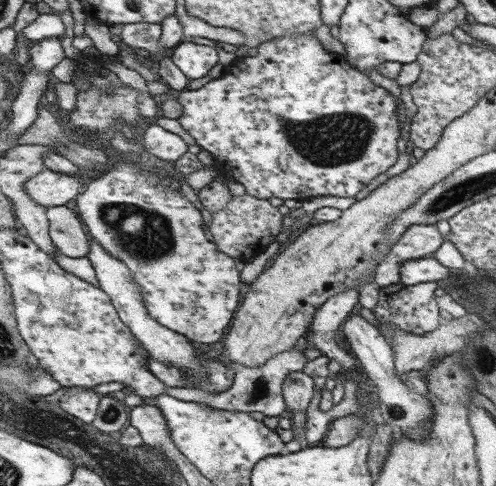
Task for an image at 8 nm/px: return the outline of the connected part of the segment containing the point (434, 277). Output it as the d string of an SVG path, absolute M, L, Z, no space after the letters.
M435 257L406 260L399 264L399 282L404 285L443 280L449 275L449 266L441 265Z

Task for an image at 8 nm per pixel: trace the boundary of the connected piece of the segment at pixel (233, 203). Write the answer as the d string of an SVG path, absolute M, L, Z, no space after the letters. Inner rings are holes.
M246 193L244 196L232 196L229 205L223 210L211 213L211 225L208 227L208 236L212 242L225 254L243 261L251 261L255 256L263 254L277 236L284 230L283 222L286 215L273 206L269 200L256 198Z

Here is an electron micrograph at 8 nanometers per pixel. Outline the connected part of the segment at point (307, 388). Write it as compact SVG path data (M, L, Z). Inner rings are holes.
M305 371L292 372L284 384L284 397L287 403L287 414L297 411L306 412L313 398L313 388L316 388L314 378Z

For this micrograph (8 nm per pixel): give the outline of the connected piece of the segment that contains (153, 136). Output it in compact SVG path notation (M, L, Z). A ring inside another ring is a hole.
M151 125L141 135L142 145L146 152L159 159L170 161L177 166L182 156L190 151L190 146L179 136L158 125Z

